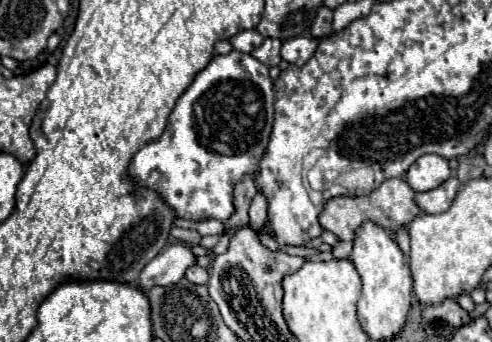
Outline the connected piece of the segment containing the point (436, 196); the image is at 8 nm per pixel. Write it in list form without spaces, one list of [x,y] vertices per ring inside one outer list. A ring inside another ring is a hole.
[[[448,178],[444,184],[440,184],[438,188],[434,190],[428,190],[428,192],[420,192],[414,196],[414,202],[418,204],[418,208],[426,214],[442,214],[450,208],[454,196],[456,196],[456,190],[458,190],[460,182],[458,178]]]

